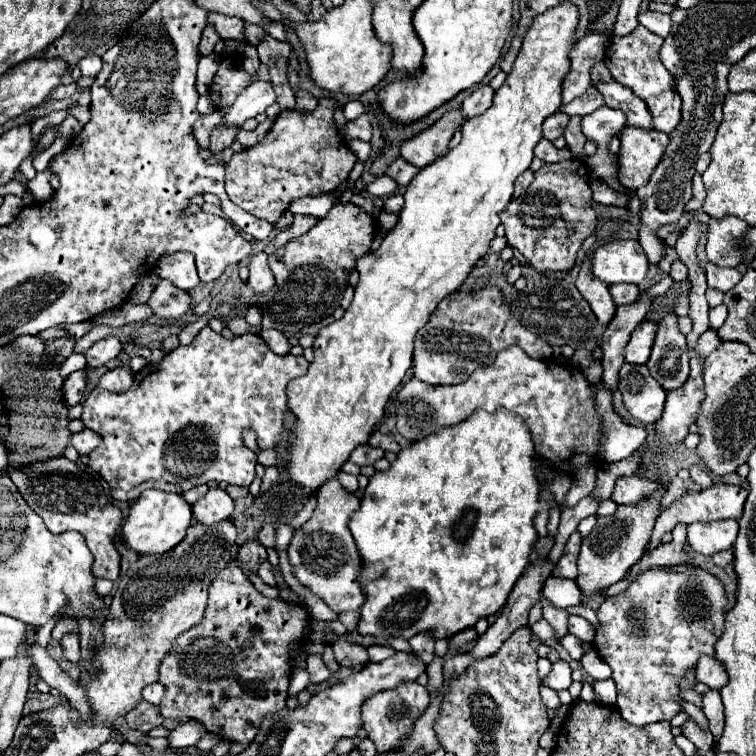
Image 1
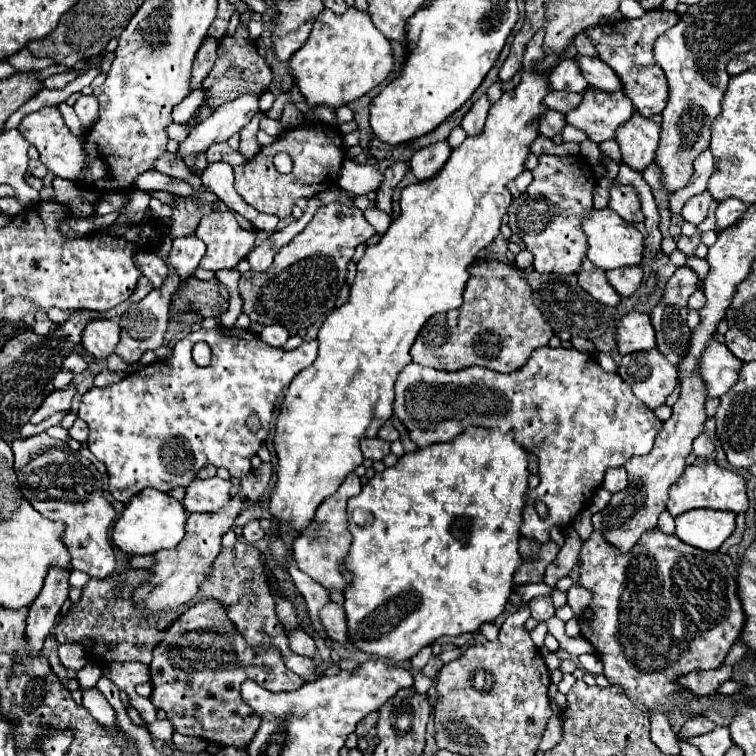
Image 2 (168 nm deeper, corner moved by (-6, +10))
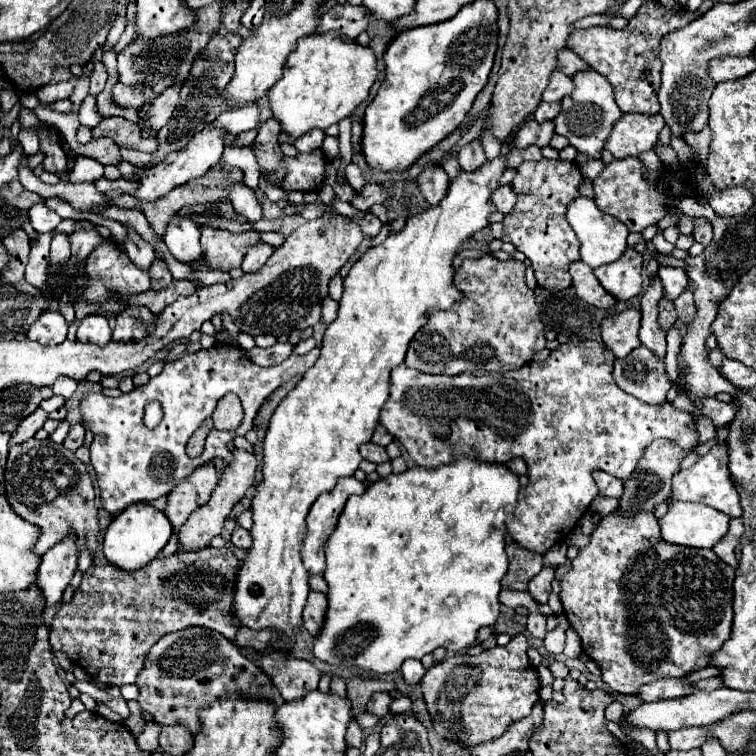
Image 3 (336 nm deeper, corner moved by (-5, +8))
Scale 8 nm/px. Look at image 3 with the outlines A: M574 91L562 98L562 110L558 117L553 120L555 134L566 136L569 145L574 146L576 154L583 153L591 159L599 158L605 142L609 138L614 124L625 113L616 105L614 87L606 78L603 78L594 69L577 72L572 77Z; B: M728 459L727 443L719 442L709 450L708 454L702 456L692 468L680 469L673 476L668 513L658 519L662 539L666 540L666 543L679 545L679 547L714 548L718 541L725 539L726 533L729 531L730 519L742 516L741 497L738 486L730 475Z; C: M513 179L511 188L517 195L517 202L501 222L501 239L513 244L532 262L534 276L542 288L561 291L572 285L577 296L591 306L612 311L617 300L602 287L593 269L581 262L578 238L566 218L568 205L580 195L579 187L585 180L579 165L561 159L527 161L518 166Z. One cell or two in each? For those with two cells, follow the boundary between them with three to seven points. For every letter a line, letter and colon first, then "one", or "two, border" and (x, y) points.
A: one
B: two, border (670, 502), (692, 501), (705, 503), (725, 513), (730, 518)
C: two, border (580, 260), (575, 260), (568, 267), (571, 284)

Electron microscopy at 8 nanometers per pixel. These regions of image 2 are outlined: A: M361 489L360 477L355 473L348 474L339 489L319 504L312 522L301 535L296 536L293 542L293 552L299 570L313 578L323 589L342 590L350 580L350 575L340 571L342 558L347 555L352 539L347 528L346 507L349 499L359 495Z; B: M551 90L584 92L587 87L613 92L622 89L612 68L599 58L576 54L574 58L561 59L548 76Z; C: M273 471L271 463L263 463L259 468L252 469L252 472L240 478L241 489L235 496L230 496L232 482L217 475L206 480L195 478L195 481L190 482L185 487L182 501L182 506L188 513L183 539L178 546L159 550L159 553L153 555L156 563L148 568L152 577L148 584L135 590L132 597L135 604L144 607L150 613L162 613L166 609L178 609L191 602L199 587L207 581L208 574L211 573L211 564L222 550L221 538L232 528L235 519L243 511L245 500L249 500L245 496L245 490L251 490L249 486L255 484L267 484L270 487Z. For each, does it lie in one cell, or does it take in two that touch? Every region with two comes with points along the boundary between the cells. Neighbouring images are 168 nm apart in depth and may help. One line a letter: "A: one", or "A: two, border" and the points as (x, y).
A: one
B: two, border (576, 55), (575, 61), (587, 86)
C: two, border (230, 496), (216, 510), (211, 512), (191, 512), (188, 514)

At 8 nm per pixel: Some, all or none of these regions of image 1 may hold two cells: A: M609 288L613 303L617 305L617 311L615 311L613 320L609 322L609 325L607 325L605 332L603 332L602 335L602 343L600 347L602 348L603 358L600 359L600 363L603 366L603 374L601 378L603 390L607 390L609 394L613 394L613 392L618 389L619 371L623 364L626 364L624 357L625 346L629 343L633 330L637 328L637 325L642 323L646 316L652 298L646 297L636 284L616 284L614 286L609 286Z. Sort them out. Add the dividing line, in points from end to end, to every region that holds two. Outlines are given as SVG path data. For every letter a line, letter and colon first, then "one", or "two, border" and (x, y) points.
A: two, border (642, 291), (634, 302), (617, 307)

